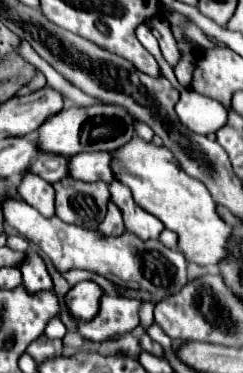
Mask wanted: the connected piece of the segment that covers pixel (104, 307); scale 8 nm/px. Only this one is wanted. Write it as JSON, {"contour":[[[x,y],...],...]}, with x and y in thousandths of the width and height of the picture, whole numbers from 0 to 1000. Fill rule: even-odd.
{"contour":[[[428,788],[412,804],[412,836],[370,863],[329,863],[321,885],[362,912],[453,912],[469,901],[510,901],[576,874],[576,820],[584,804],[527,804]]]}

